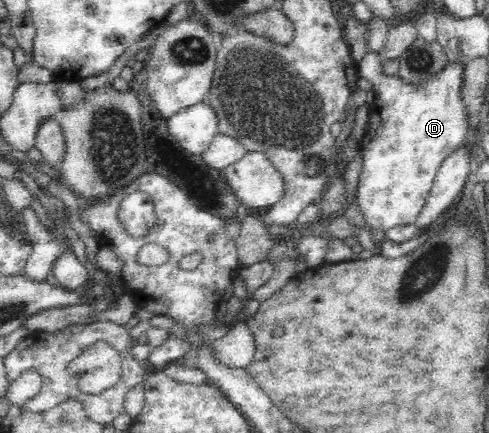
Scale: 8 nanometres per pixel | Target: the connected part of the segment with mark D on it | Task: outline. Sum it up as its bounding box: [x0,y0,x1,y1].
[356,50,466,249]

